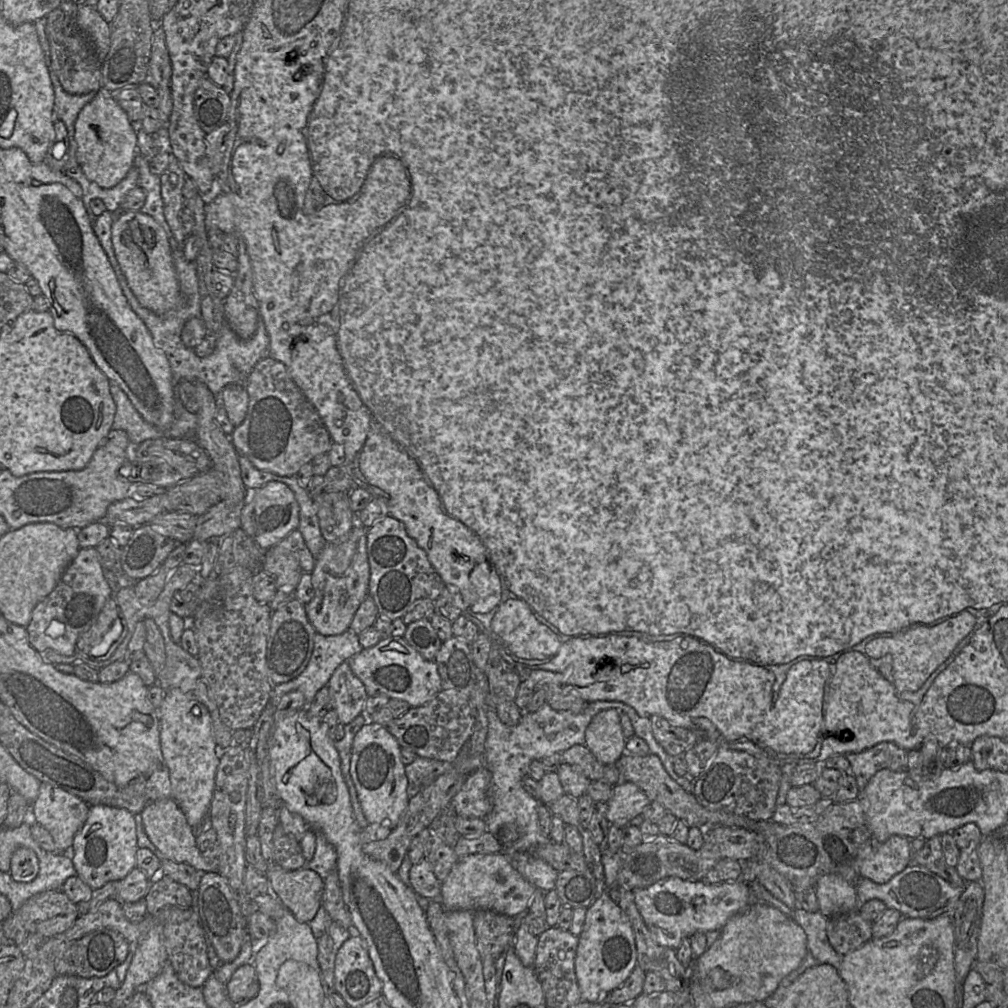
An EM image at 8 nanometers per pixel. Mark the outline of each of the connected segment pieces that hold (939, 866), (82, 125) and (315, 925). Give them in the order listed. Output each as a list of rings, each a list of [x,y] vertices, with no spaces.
[[[935,835],[927,839],[923,848],[918,851],[912,861],[925,866],[953,886],[964,888],[967,884],[957,873],[956,868],[946,863],[942,851],[941,835]]]
[[[104,88],[79,112],[75,121],[76,157],[85,176],[101,188],[112,188],[120,183],[134,166],[139,153],[138,126],[133,125],[113,94]]]
[[[322,905],[308,924],[317,941],[317,960],[323,978],[331,993],[337,993],[334,986],[336,955],[343,943],[351,937],[351,933],[347,928],[333,921]]]

